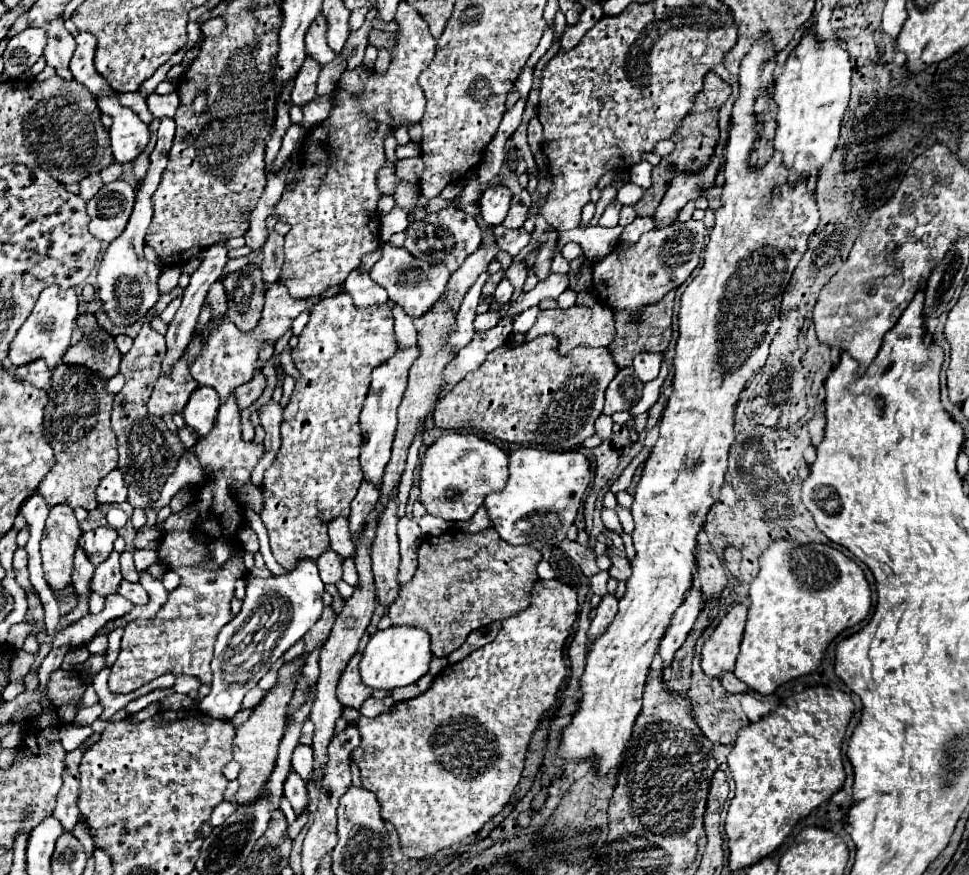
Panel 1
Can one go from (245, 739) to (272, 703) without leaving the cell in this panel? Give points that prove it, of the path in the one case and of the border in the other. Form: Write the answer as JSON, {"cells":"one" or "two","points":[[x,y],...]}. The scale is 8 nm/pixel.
{"cells":"one","points":[[265,726]]}

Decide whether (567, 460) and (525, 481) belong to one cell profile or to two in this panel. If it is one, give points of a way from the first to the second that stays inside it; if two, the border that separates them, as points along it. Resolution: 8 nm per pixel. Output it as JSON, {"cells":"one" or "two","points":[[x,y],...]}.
{"cells":"one","points":[[547,476]]}

